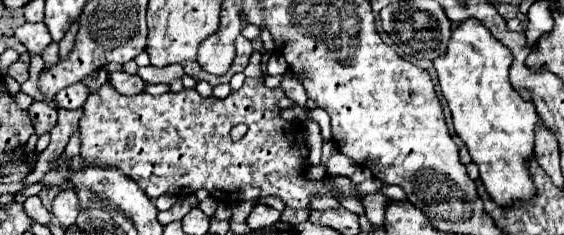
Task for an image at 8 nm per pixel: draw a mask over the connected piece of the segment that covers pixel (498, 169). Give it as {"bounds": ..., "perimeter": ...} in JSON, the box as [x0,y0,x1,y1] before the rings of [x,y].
{"bounds":[434,20,538,208],"perimeter":[[[466,20],[464,24],[454,26],[452,38],[448,42],[448,52],[434,60],[442,94],[452,112],[454,130],[466,144],[472,162],[480,168],[480,180],[486,192],[500,208],[508,208],[516,202],[530,202],[530,198],[536,196],[536,188],[526,162],[534,156],[534,130],[538,124],[538,114],[534,104],[522,100],[522,96],[510,86],[508,82],[510,64],[512,54],[508,52],[508,48],[502,42],[498,42],[490,34],[490,30],[478,20]]]}

